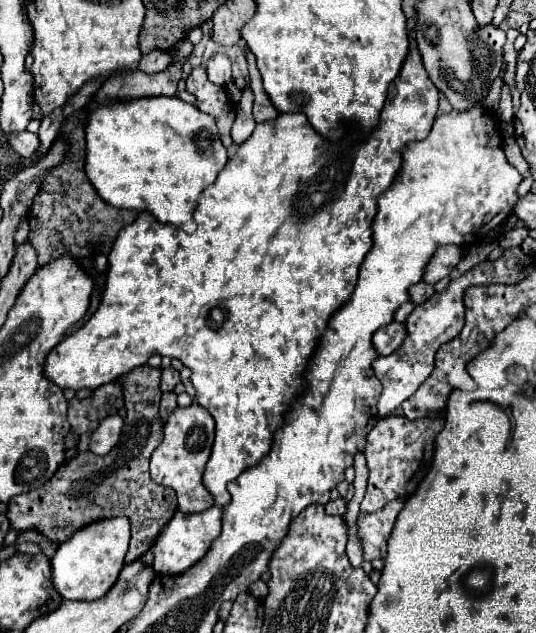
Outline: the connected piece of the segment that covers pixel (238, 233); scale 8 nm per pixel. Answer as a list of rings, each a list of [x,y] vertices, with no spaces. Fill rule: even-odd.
[[[412,49],[406,55],[406,61],[404,61],[398,77],[390,83],[388,99],[386,99],[384,109],[380,113],[380,121],[370,133],[360,133],[358,129],[350,127],[338,141],[330,141],[312,129],[312,125],[308,123],[304,113],[280,113],[272,121],[256,123],[256,129],[250,135],[250,139],[238,147],[234,157],[228,159],[224,169],[218,173],[218,179],[208,189],[204,189],[204,193],[200,193],[196,213],[192,215],[196,225],[198,225],[194,233],[186,233],[182,227],[176,227],[176,225],[160,225],[160,221],[156,221],[150,213],[140,213],[134,223],[130,223],[128,227],[124,227],[120,231],[120,235],[114,243],[114,249],[110,253],[110,269],[106,273],[106,285],[104,285],[104,293],[102,293],[102,301],[100,301],[98,311],[90,317],[90,321],[82,329],[78,329],[70,337],[66,337],[62,343],[58,343],[50,351],[50,355],[46,359],[46,369],[44,369],[46,377],[50,381],[54,381],[60,389],[68,389],[68,387],[74,391],[84,389],[84,387],[96,389],[104,383],[114,381],[118,375],[128,373],[138,365],[144,365],[148,361],[148,357],[154,353],[180,359],[184,363],[184,367],[194,371],[196,401],[202,407],[206,407],[216,421],[216,439],[212,445],[212,455],[210,455],[208,465],[204,469],[202,483],[212,493],[216,505],[226,505],[230,501],[230,493],[228,493],[226,485],[230,481],[234,481],[244,469],[256,465],[260,461],[260,457],[264,457],[268,453],[268,449],[272,445],[274,431],[284,423],[284,411],[290,407],[292,399],[296,399],[302,393],[304,371],[306,371],[308,359],[312,357],[320,335],[326,331],[326,325],[328,325],[328,319],[332,317],[332,313],[336,309],[340,309],[350,299],[350,295],[356,287],[358,267],[364,261],[364,255],[372,247],[372,219],[376,215],[378,195],[384,189],[388,189],[388,185],[392,185],[392,181],[400,169],[402,149],[406,147],[406,143],[420,141],[430,133],[436,111],[438,111],[438,99],[440,99],[440,91],[430,81],[428,73],[422,65],[420,53],[416,49]]]

